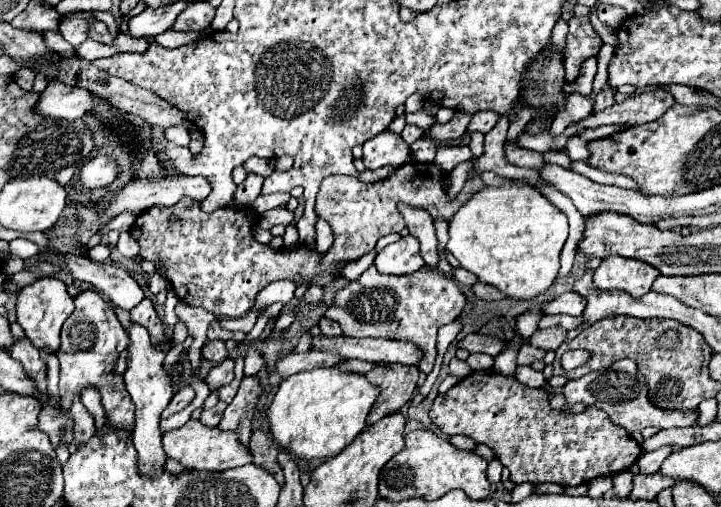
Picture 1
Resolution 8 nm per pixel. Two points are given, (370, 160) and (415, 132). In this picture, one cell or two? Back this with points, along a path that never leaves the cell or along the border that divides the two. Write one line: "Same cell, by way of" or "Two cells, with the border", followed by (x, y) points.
Two cells, with the border (401, 135), (402, 139), (410, 146)

